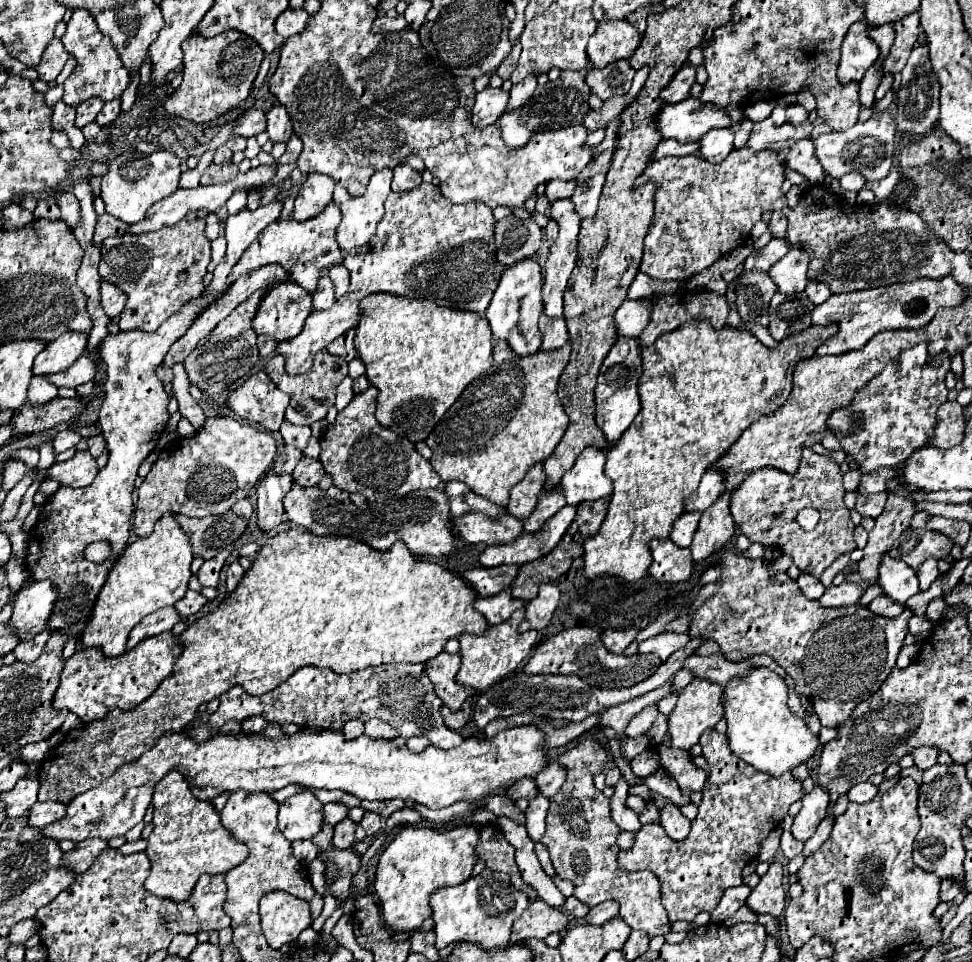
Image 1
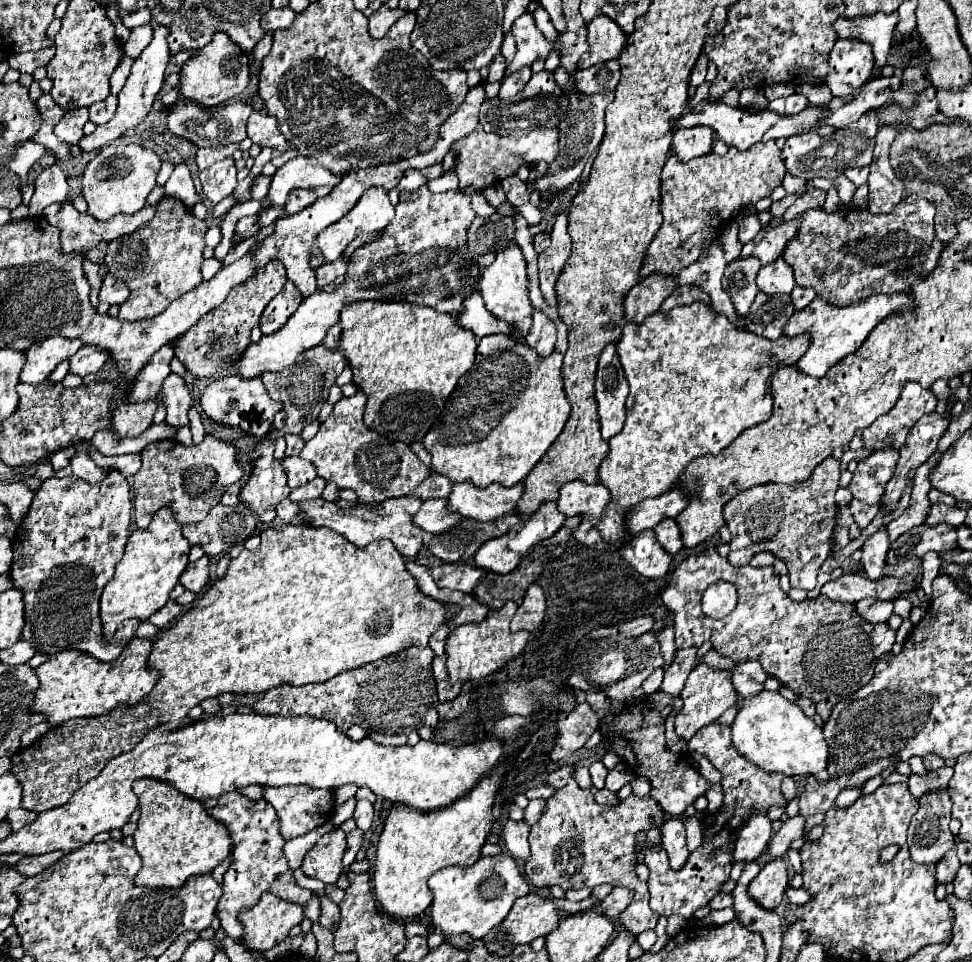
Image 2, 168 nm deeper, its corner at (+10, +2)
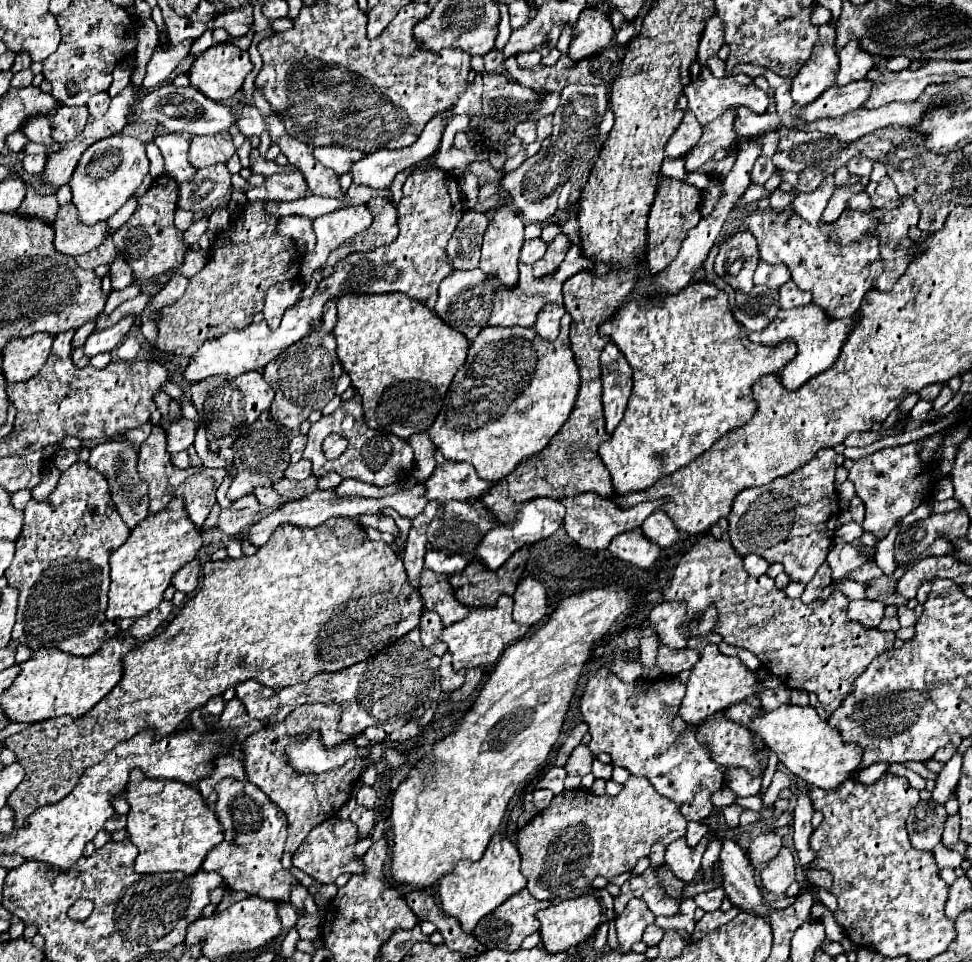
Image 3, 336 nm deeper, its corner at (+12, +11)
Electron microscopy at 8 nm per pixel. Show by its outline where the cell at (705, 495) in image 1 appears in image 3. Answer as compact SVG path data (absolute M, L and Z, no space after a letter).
M582 493L576 497L564 497L560 499L562 505L566 507L566 517L564 517L564 527L568 531L568 535L584 549L592 549L592 551L600 551L606 549L608 543L612 541L612 537L628 531L628 529L636 529L642 525L642 521L652 515L660 505L666 503L666 499L658 499L658 501L644 501L638 503L630 509L622 509L616 505L616 501L612 497L600 497L594 493Z

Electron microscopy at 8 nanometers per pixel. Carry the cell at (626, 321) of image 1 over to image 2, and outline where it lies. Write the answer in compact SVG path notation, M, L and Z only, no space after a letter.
M650 274L642 278L632 290L624 296L624 320L626 322L644 322L650 314L658 312L660 304L676 290L672 278L662 278L662 274Z

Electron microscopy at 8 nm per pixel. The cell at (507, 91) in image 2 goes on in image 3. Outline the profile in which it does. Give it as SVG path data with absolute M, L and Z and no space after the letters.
M518 53L516 61L518 61L520 69L530 69L530 67L534 67L542 61L542 55L538 55L538 53Z

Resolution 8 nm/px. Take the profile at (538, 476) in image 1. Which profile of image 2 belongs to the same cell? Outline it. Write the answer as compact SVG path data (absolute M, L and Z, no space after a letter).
M472 482L454 484L448 496L448 508L462 514L464 518L472 518L478 522L494 522L510 514L516 508L516 502L524 494L524 482L516 486L498 486L490 484L488 488L476 488Z

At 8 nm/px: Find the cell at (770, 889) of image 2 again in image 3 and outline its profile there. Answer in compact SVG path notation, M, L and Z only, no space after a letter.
M782 847L780 853L772 861L768 861L768 865L764 865L764 869L760 873L764 889L774 895L782 895L796 881L794 869L796 869L796 863L794 863L790 849Z

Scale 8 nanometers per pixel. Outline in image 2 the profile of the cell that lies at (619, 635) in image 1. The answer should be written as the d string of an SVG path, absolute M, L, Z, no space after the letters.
M642 616L642 618L634 618L630 622L620 624L618 632L622 636L640 636L640 634L646 634L652 628L652 624L654 624L652 616Z

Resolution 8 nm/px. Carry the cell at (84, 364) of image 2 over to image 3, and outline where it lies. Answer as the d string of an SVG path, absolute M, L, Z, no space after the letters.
M128 315L128 317L120 319L116 325L112 325L110 329L92 333L92 335L86 339L86 343L84 343L84 353L86 353L88 357L94 357L94 355L98 355L98 353L116 349L116 347L124 341L124 337L128 335L128 331L132 329L134 319L136 319L134 315Z

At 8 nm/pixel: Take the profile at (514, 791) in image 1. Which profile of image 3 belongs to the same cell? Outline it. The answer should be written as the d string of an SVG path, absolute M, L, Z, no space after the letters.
M552 767L538 783L538 789L550 789L554 795L564 791L564 779L566 779L566 771L562 767Z

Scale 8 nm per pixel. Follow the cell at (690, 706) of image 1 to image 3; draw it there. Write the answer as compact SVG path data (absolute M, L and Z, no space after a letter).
M710 643L704 647L700 661L692 667L692 675L688 679L688 691L680 707L680 717L686 723L698 723L714 715L716 711L722 711L732 703L740 703L748 695L754 695L758 683L762 683L764 689L777 689L781 685L780 679L770 673L760 681L756 673L750 671L738 657L726 657L718 651L718 645Z

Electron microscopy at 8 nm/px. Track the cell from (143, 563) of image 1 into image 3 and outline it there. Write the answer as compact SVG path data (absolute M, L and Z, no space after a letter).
M174 497L170 505L156 513L148 515L128 537L128 541L116 549L110 557L110 593L106 617L114 619L138 619L156 609L162 601L166 587L172 581L172 575L190 563L202 547L200 529L188 519L184 499Z

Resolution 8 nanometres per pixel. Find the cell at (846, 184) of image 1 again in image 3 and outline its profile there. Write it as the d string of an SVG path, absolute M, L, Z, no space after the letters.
M852 157L846 167L850 173L856 173L860 177L868 177L872 173L872 165L874 165L874 161L868 157Z

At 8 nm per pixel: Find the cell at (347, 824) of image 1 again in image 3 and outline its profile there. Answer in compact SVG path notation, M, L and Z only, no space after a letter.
M338 815L330 817L310 831L310 835L304 839L304 843L296 849L296 853L292 857L292 865L302 869L304 873L312 875L322 885L334 883L336 877L342 873L352 873L352 875L364 873L362 857L358 857L354 851L354 845L358 841L360 841L360 831L350 819L340 819Z

